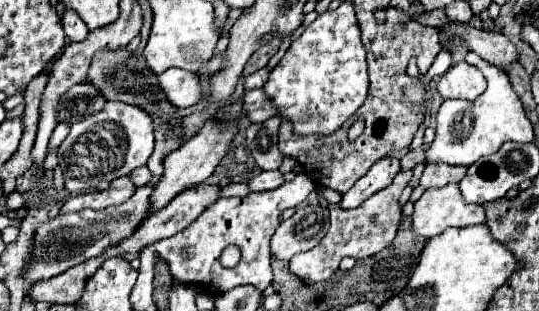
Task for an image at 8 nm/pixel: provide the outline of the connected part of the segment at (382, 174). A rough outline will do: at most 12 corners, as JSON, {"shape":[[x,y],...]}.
{"shape":[[379,159],[341,201],[355,209],[401,171],[399,159]]}

